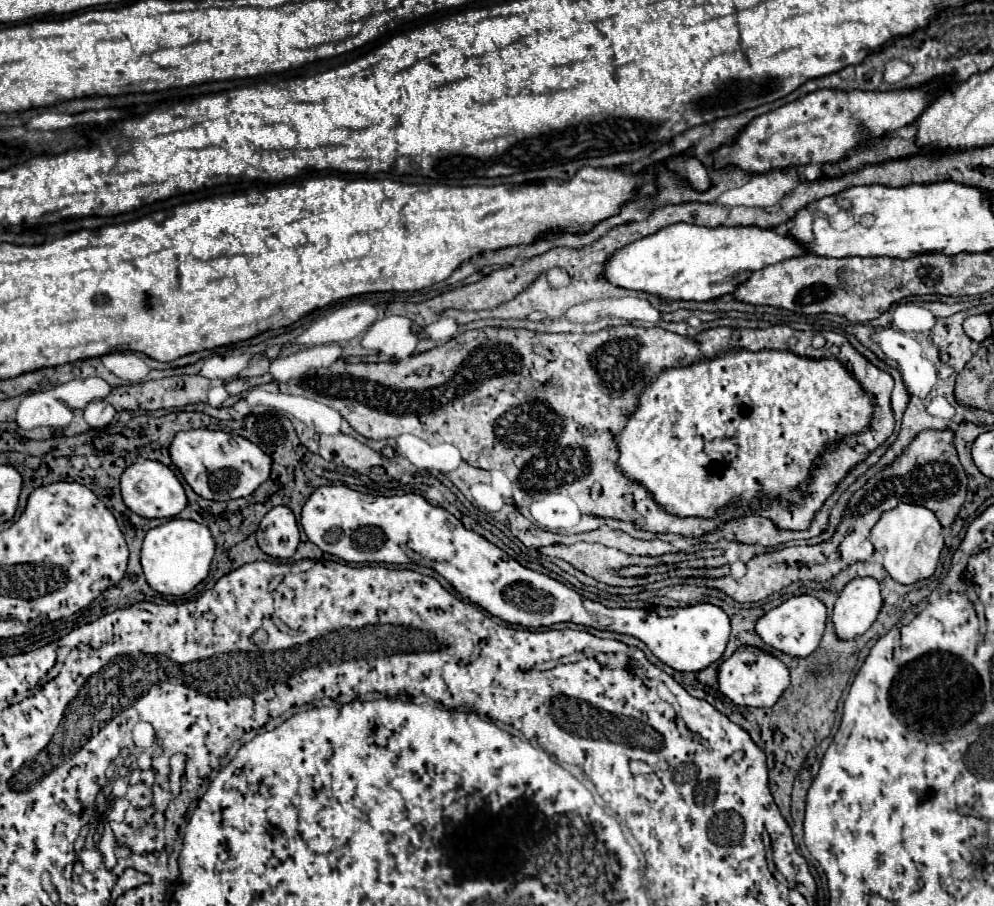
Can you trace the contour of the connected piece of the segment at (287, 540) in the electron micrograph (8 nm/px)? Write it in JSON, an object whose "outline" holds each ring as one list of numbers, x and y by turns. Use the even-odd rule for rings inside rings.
{"outline":[[288,506,272,508,262,518,256,540,264,554,278,560,288,560,300,544,300,530,294,512]]}

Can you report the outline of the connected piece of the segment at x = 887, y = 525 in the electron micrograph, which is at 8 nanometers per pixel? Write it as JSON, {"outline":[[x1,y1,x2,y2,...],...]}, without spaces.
{"outline":[[900,502,896,508,884,512,872,528,870,540,874,544,874,550,882,556,886,572,900,584,914,584,918,580,930,578,936,570,940,550,944,546,942,526,936,514,922,504,908,502]]}

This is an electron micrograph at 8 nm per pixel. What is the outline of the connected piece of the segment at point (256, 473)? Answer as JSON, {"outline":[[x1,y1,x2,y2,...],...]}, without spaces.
{"outline":[[222,430,178,432,170,444,170,456,192,490,208,500,234,500,250,496,270,478,272,470,272,458,266,452,242,436,226,434]]}

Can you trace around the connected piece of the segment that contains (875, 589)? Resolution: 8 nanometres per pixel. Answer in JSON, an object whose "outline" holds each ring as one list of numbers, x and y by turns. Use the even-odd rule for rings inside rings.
{"outline":[[870,576,850,580,834,604,832,622,838,638,850,640,864,634,876,620,882,604,878,580]]}

